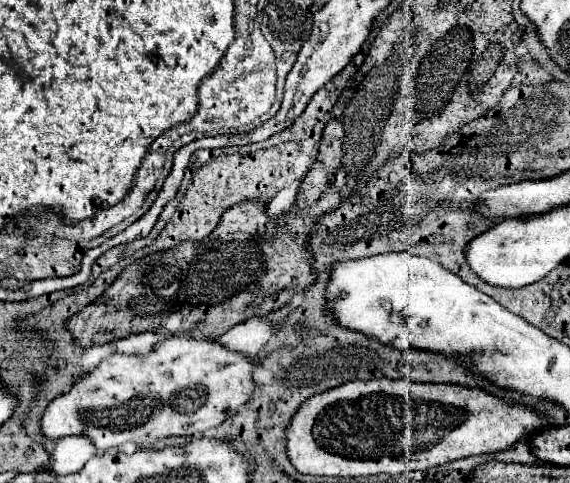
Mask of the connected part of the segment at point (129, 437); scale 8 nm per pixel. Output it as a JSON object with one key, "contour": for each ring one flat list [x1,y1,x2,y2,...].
{"contour":[[173,335,157,343,147,357,123,353,105,357,93,371,79,377,67,393,47,405,41,419,41,433,53,441,69,435,87,435,97,453,105,453,127,441,143,445,175,435,203,435,207,429,219,427,227,419,227,411,237,411,249,401,255,389,251,371,253,363,249,357,231,353,217,341]]}

